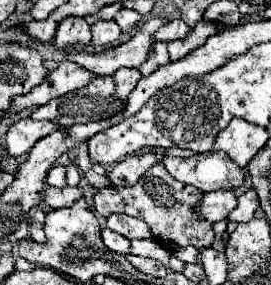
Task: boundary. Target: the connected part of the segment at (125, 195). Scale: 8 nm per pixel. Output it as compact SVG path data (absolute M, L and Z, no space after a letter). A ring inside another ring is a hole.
M155 163L133 187L103 187L93 191L93 211L105 219L113 213L125 213L143 219L149 225L153 239L159 241L167 251L177 251L179 247L187 245L205 249L211 247L215 233L213 225L201 219L195 211L201 197L203 193L199 189L177 181L167 173L163 163Z

